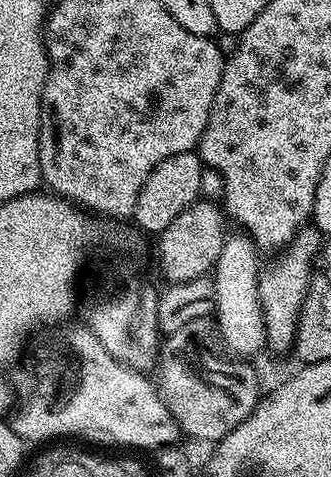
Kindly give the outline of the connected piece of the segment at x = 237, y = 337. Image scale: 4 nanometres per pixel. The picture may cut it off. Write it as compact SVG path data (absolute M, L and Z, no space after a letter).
M246 234L228 235L221 246L221 254L213 269L215 294L213 316L217 321L217 336L226 351L235 358L255 358L259 351L267 348L265 318L259 301L260 249Z

